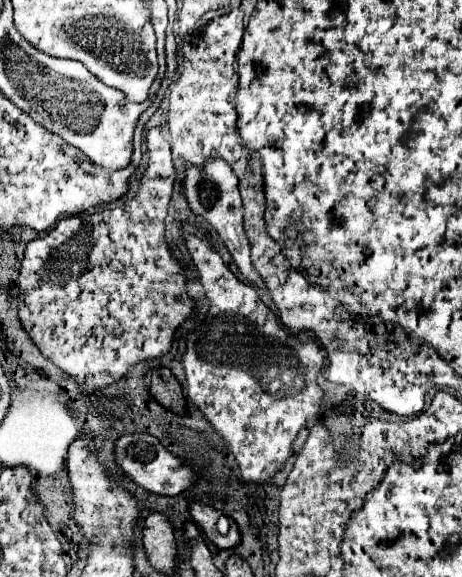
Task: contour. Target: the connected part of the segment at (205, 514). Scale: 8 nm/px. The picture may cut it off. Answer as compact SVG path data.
M191 502L187 510L189 510L189 516L191 516L191 520L195 522L195 526L201 528L201 530L205 532L205 536L207 536L213 544L217 544L219 548L233 548L233 546L239 544L239 530L237 530L237 528L235 528L235 538L225 538L225 536L221 536L221 534L215 530L215 522L217 522L217 518L221 516L219 510L209 508L209 506L203 506L203 504L199 504L199 502Z

